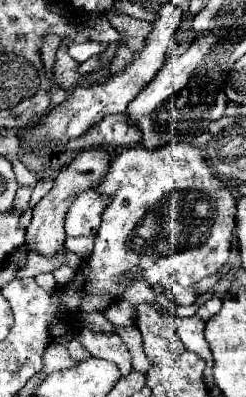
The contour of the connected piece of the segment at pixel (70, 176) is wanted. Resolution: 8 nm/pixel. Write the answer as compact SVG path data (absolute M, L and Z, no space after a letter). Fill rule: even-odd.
M88 149L86 153L78 153L76 159L58 173L50 193L46 197L42 197L42 201L32 211L32 223L26 229L26 239L28 239L30 251L38 251L44 257L52 257L64 247L64 239L66 239L64 217L68 213L70 201L74 201L74 197L78 197L78 193L94 189L94 185L98 185L98 181L102 181L102 173L106 173L106 165L110 165L110 161L112 161L112 155L108 153L108 149Z

